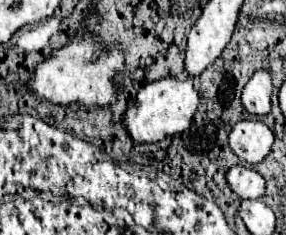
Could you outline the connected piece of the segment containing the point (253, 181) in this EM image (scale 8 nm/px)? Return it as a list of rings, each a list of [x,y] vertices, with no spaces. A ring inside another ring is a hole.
[[[232,166],[226,172],[226,182],[238,198],[256,200],[256,198],[262,198],[266,192],[264,178],[256,170],[244,168],[244,166]]]

